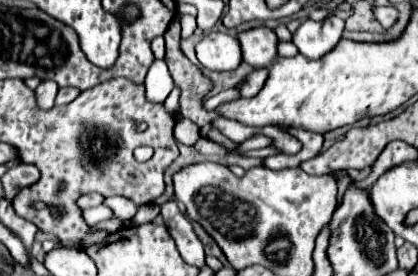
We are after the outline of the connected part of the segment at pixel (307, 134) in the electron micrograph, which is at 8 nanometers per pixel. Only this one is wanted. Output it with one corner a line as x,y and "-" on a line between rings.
278,125
278,127
280,127
282,131
294,135
294,137
304,145
304,149
300,151
302,161
306,161
306,159
310,159
310,157
314,157
314,155
320,153
322,141
324,141
320,133
312,133
312,131
304,131
304,129
294,129
294,127
282,127
282,125

